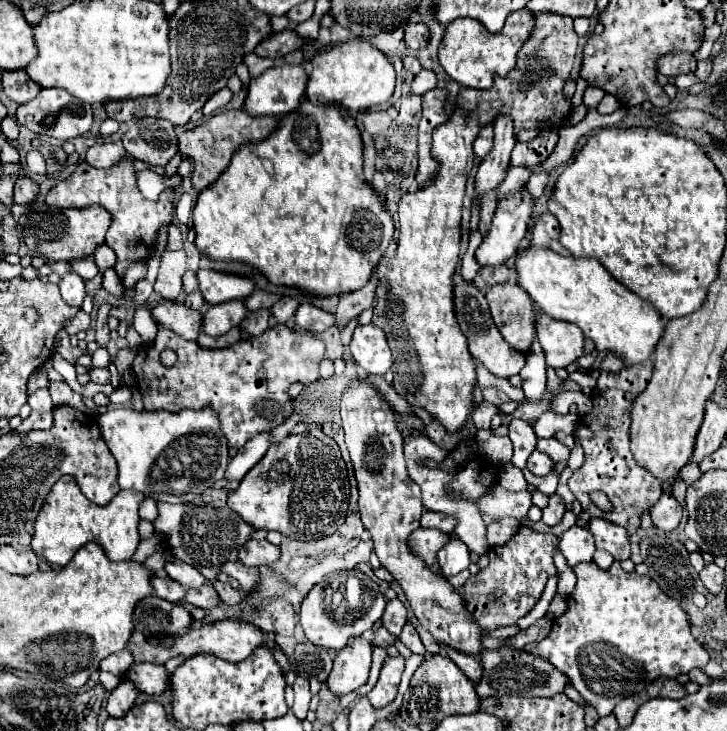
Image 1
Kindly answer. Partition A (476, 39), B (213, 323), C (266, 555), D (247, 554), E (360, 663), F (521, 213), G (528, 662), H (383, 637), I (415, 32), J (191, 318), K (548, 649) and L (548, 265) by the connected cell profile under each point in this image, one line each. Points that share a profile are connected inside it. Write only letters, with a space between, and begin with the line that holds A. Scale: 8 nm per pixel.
A
B
C D
E
F
G
H
I
J
K
L

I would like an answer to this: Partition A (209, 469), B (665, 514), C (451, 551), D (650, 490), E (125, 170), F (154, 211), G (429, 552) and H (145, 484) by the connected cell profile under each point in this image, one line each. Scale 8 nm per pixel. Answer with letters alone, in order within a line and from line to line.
A H
B
C
D
E F
G

